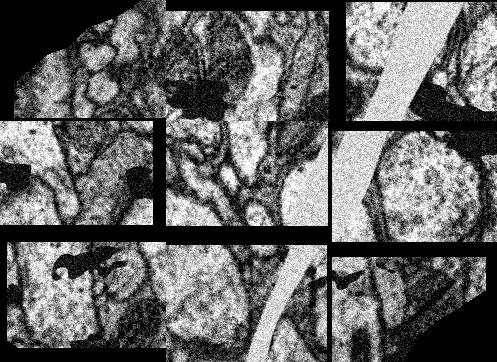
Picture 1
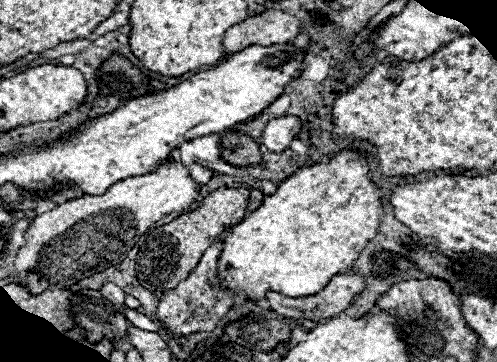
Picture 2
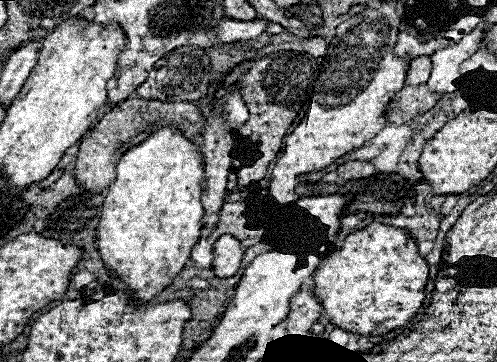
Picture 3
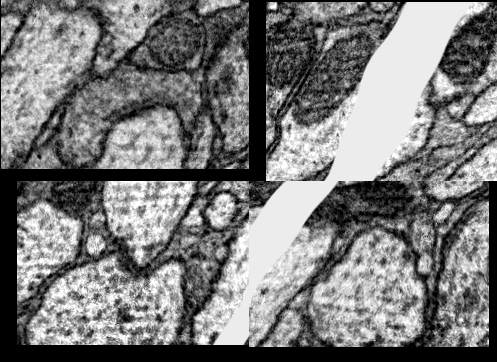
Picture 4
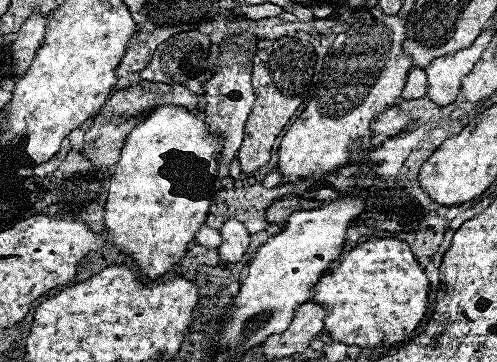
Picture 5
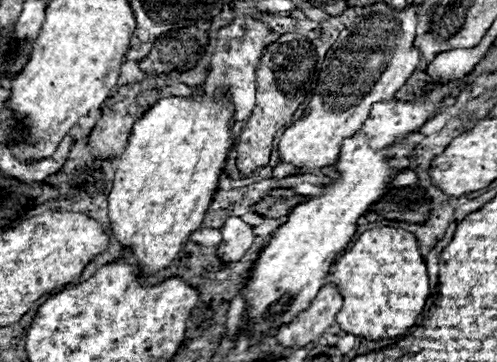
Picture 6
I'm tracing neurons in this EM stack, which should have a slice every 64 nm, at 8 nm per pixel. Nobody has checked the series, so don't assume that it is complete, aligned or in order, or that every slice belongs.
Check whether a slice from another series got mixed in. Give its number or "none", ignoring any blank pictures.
none

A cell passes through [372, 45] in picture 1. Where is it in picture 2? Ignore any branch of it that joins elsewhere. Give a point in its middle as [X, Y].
[48, 91]

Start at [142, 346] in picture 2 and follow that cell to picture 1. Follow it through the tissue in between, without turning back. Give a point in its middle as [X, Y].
[96, 55]

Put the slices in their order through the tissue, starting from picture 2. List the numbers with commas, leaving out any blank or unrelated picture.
2, 6, 5, 3, 4, 1

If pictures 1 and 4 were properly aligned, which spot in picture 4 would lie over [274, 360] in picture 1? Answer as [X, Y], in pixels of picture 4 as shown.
[142, 290]

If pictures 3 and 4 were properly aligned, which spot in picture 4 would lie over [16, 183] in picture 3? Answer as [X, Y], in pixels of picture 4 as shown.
[6, 145]

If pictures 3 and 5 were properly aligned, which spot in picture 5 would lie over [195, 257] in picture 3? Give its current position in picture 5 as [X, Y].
[198, 242]

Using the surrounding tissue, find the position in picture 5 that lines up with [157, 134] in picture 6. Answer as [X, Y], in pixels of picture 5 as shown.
[154, 134]

